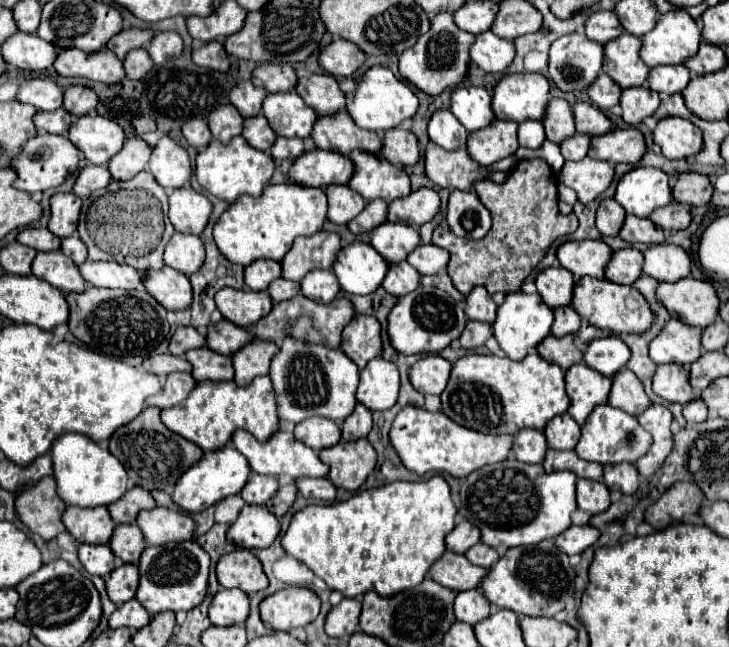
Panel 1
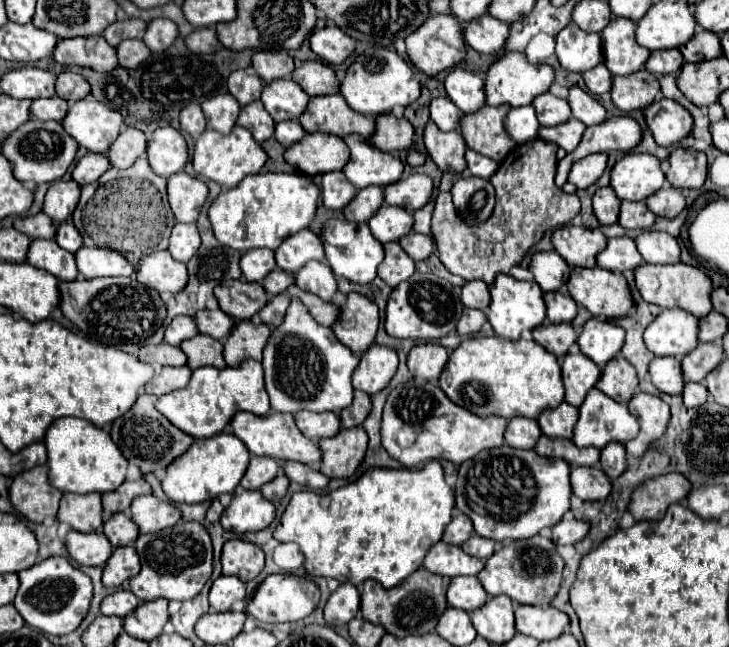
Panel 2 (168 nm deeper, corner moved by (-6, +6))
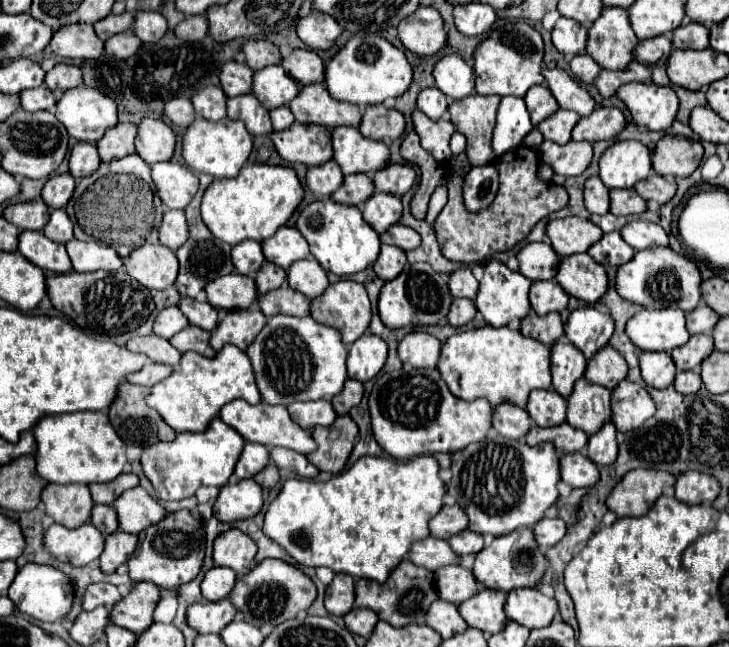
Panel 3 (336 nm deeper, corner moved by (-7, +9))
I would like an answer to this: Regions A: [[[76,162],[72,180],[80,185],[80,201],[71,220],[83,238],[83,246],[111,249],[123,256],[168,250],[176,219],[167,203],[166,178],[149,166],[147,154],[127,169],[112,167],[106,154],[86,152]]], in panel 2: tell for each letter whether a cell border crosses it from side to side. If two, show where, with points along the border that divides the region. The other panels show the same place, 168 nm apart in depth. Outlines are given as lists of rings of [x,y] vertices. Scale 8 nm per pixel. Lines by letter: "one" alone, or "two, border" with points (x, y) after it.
A: two, border (111, 167), (93, 182), (80, 186)

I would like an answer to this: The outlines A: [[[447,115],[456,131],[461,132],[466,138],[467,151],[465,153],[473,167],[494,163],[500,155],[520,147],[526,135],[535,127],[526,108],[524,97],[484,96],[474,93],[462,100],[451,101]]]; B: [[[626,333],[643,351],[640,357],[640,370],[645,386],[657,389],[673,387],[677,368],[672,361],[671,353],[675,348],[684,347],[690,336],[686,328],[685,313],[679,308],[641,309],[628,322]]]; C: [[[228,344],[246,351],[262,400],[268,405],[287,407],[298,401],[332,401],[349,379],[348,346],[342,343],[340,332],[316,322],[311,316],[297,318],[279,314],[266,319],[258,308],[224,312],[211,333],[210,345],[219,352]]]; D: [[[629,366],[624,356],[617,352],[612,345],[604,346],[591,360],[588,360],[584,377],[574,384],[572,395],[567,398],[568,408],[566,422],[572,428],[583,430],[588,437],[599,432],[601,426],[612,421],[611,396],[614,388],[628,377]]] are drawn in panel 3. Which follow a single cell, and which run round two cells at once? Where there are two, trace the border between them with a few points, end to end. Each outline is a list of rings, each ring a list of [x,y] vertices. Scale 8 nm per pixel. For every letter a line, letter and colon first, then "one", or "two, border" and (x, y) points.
A: two, border (501, 97), (497, 105), (496, 120), (491, 137), (491, 148), (497, 156)
B: two, border (643, 351), (663, 350), (670, 353)
C: two, border (267, 319), (261, 330), (244, 350)
D: two, border (582, 377), (592, 383), (603, 385), (611, 391)

